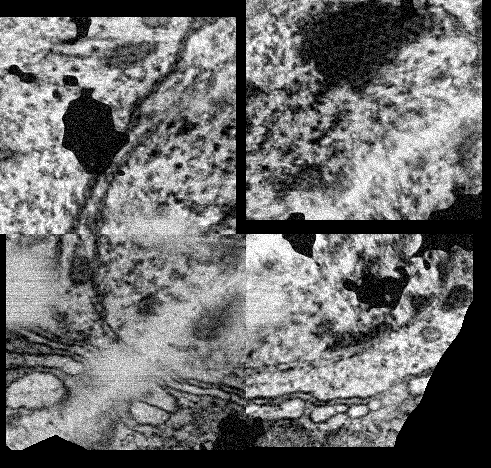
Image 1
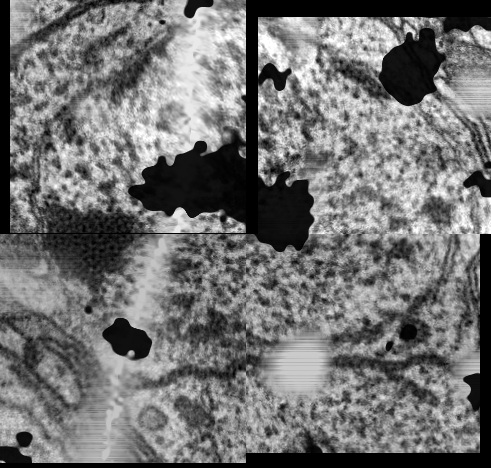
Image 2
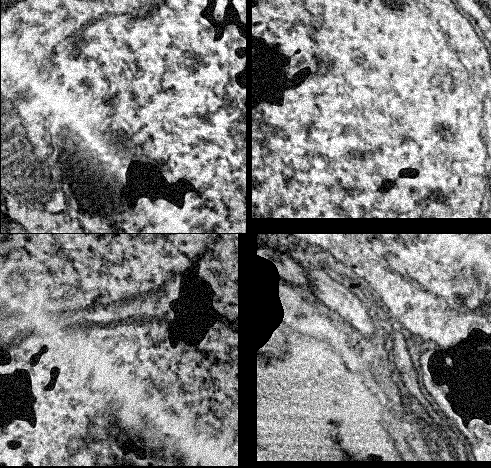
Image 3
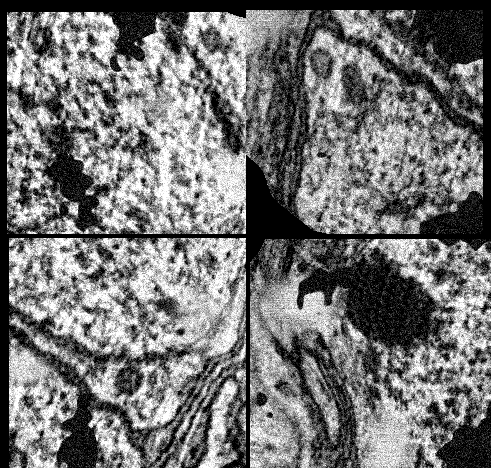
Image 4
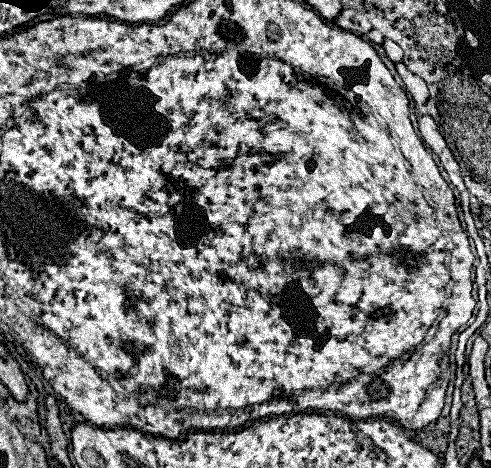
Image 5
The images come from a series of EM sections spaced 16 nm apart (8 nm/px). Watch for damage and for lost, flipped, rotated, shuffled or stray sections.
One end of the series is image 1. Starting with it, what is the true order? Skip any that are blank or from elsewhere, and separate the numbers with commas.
1, 5, 2, 3, 4

